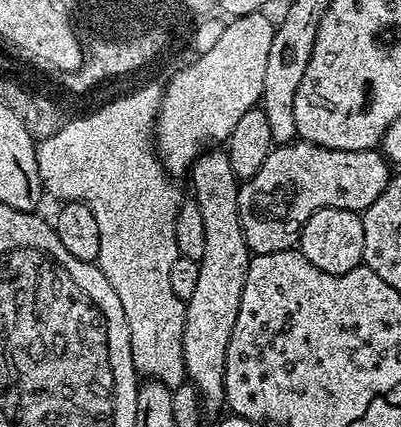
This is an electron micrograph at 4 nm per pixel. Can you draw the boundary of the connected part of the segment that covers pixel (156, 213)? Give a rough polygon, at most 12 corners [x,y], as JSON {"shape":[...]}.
{"shape":[[150,88],[40,139],[44,193],[85,202],[138,375],[176,388],[183,195]]}

